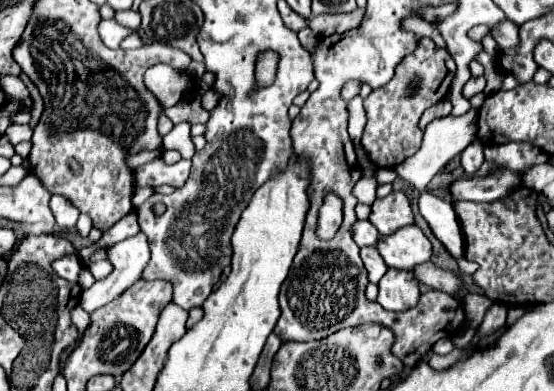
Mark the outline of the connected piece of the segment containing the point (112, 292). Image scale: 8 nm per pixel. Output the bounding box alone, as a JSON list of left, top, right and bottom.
[80,233,150,313]

